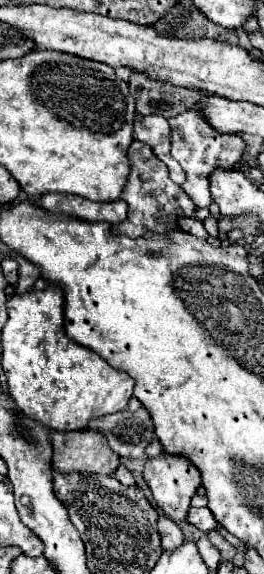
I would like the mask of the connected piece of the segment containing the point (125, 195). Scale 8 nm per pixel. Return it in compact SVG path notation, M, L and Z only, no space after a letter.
M134 140L130 144L130 176L126 180L126 188L122 192L122 200L128 204L128 218L120 224L114 226L114 234L126 234L130 238L138 238L146 232L168 232L168 230L178 230L176 216L192 216L194 212L194 202L182 192L178 184L174 184L168 178L166 164L154 156L152 148L148 144L142 144Z

